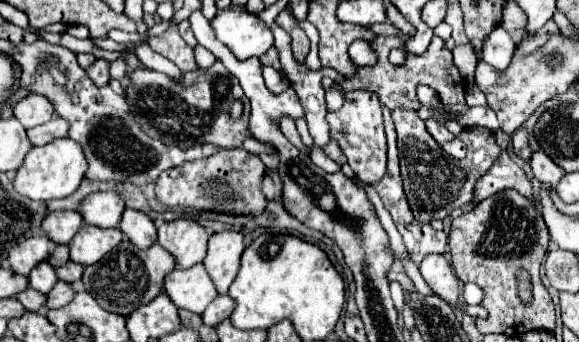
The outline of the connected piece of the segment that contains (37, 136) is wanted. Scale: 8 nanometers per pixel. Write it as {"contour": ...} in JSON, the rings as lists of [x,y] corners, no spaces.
{"contour":[[[55,117],[45,125],[39,125],[35,129],[27,129],[27,135],[33,145],[45,145],[57,137],[67,137],[67,129],[69,129],[67,121],[63,121],[61,117]]]}

